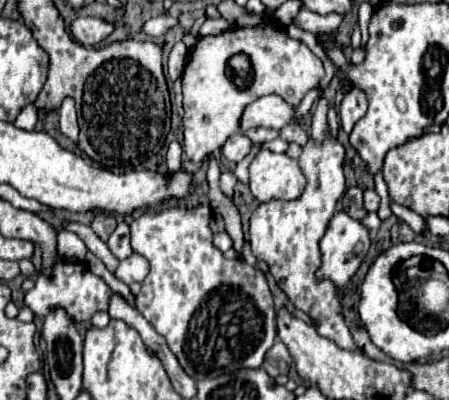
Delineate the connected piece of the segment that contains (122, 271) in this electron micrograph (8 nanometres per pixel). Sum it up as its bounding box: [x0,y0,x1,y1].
[115,254,149,284]

